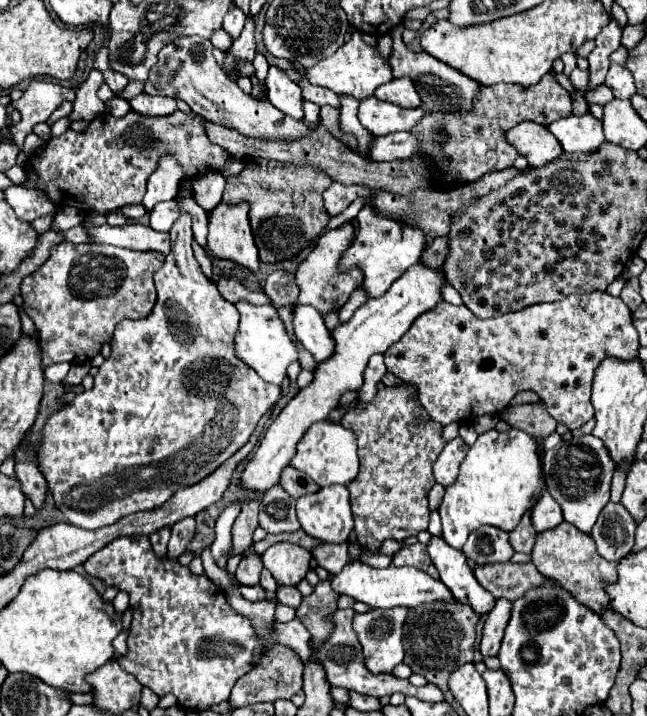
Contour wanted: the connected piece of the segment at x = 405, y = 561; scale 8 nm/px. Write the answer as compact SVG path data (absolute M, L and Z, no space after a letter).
M422 543L402 547L398 553L394 553L392 565L414 565L414 567L424 569L428 575L438 577L438 571L434 569L434 563L426 551L426 545L422 545Z

